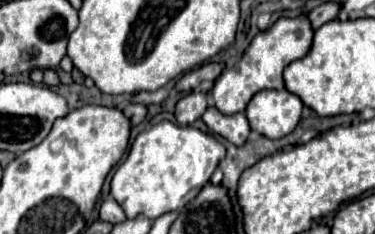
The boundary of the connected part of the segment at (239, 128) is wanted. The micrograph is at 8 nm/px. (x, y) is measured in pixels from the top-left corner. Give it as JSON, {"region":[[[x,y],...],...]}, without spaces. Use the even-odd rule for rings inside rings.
{"region":[[[208,107],[208,111],[202,115],[202,119],[216,135],[228,139],[234,145],[244,145],[244,141],[248,139],[250,127],[248,127],[248,119],[244,113],[222,115],[216,107]]]}

